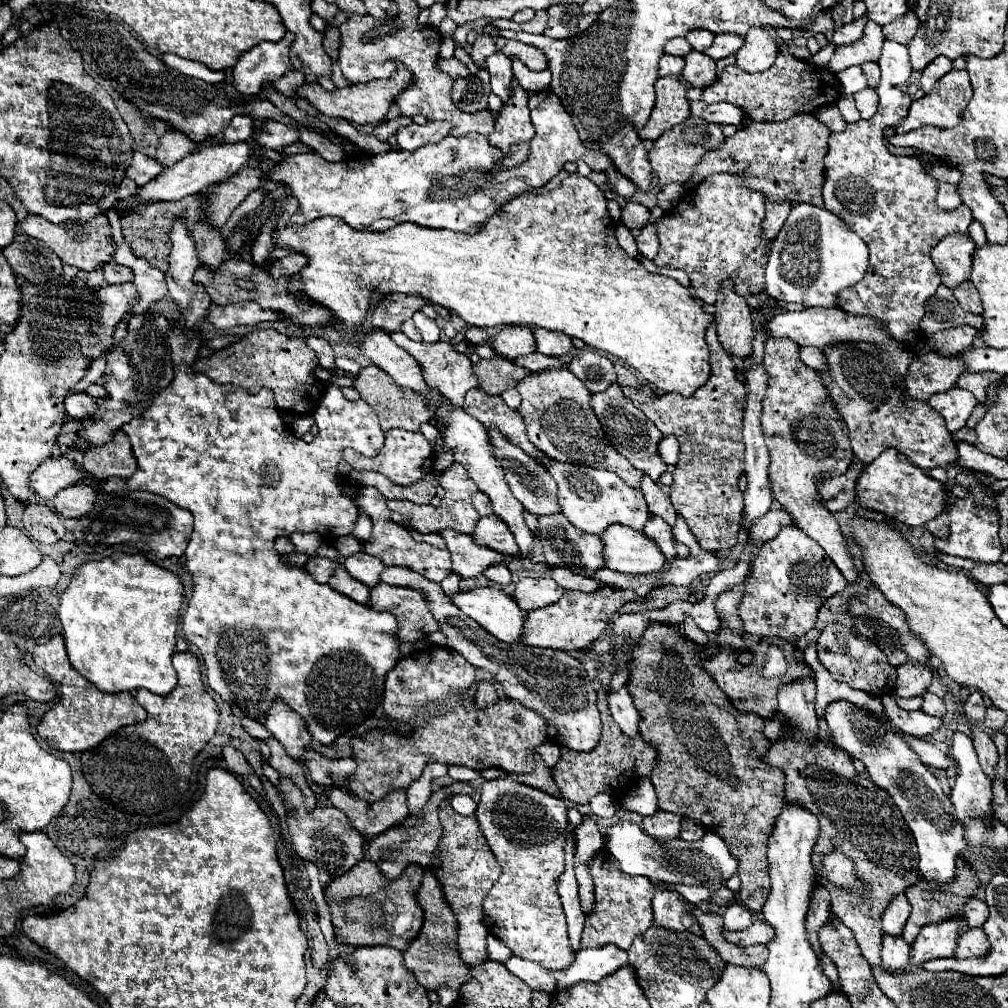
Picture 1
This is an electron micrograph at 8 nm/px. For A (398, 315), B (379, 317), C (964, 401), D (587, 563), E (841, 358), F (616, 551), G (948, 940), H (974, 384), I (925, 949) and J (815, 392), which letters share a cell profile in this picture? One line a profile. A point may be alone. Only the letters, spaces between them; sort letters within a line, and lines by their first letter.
A B
C
D
E
F
G I
H
J

